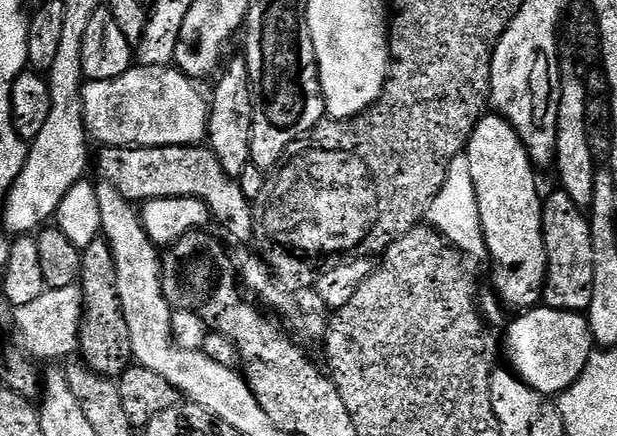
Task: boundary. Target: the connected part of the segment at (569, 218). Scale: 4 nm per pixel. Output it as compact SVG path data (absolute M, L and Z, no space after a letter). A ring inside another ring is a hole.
M562 188L546 195L543 203L543 239L547 245L546 305L553 310L590 310L595 280L591 223L584 207L578 206Z

